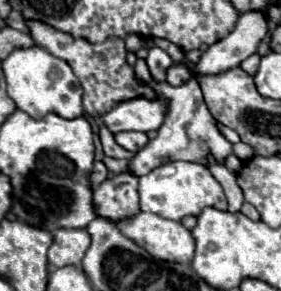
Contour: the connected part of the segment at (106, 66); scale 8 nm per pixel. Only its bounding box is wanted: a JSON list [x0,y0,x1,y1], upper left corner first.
[27,22,159,116]

